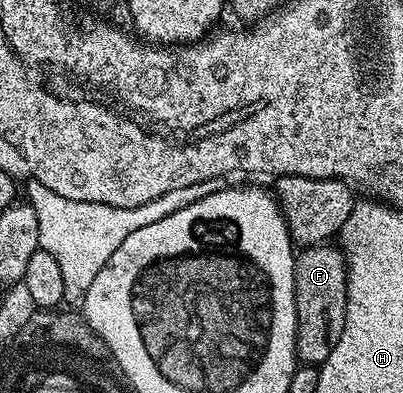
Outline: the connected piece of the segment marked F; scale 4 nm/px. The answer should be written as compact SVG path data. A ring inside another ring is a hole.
M333 243L311 244L303 247L294 258L294 297L298 311L296 350L298 359L306 366L321 366L336 350L344 330L348 290L346 266L348 257L341 247Z

